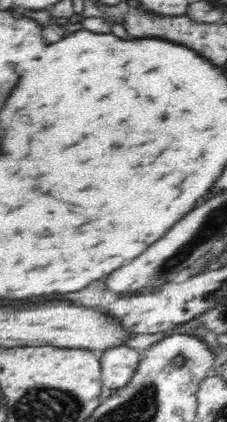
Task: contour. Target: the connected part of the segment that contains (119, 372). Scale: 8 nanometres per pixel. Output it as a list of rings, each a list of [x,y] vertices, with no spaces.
[[[126,345],[100,355],[103,385],[113,392],[118,392],[131,383],[143,357],[140,351]]]

